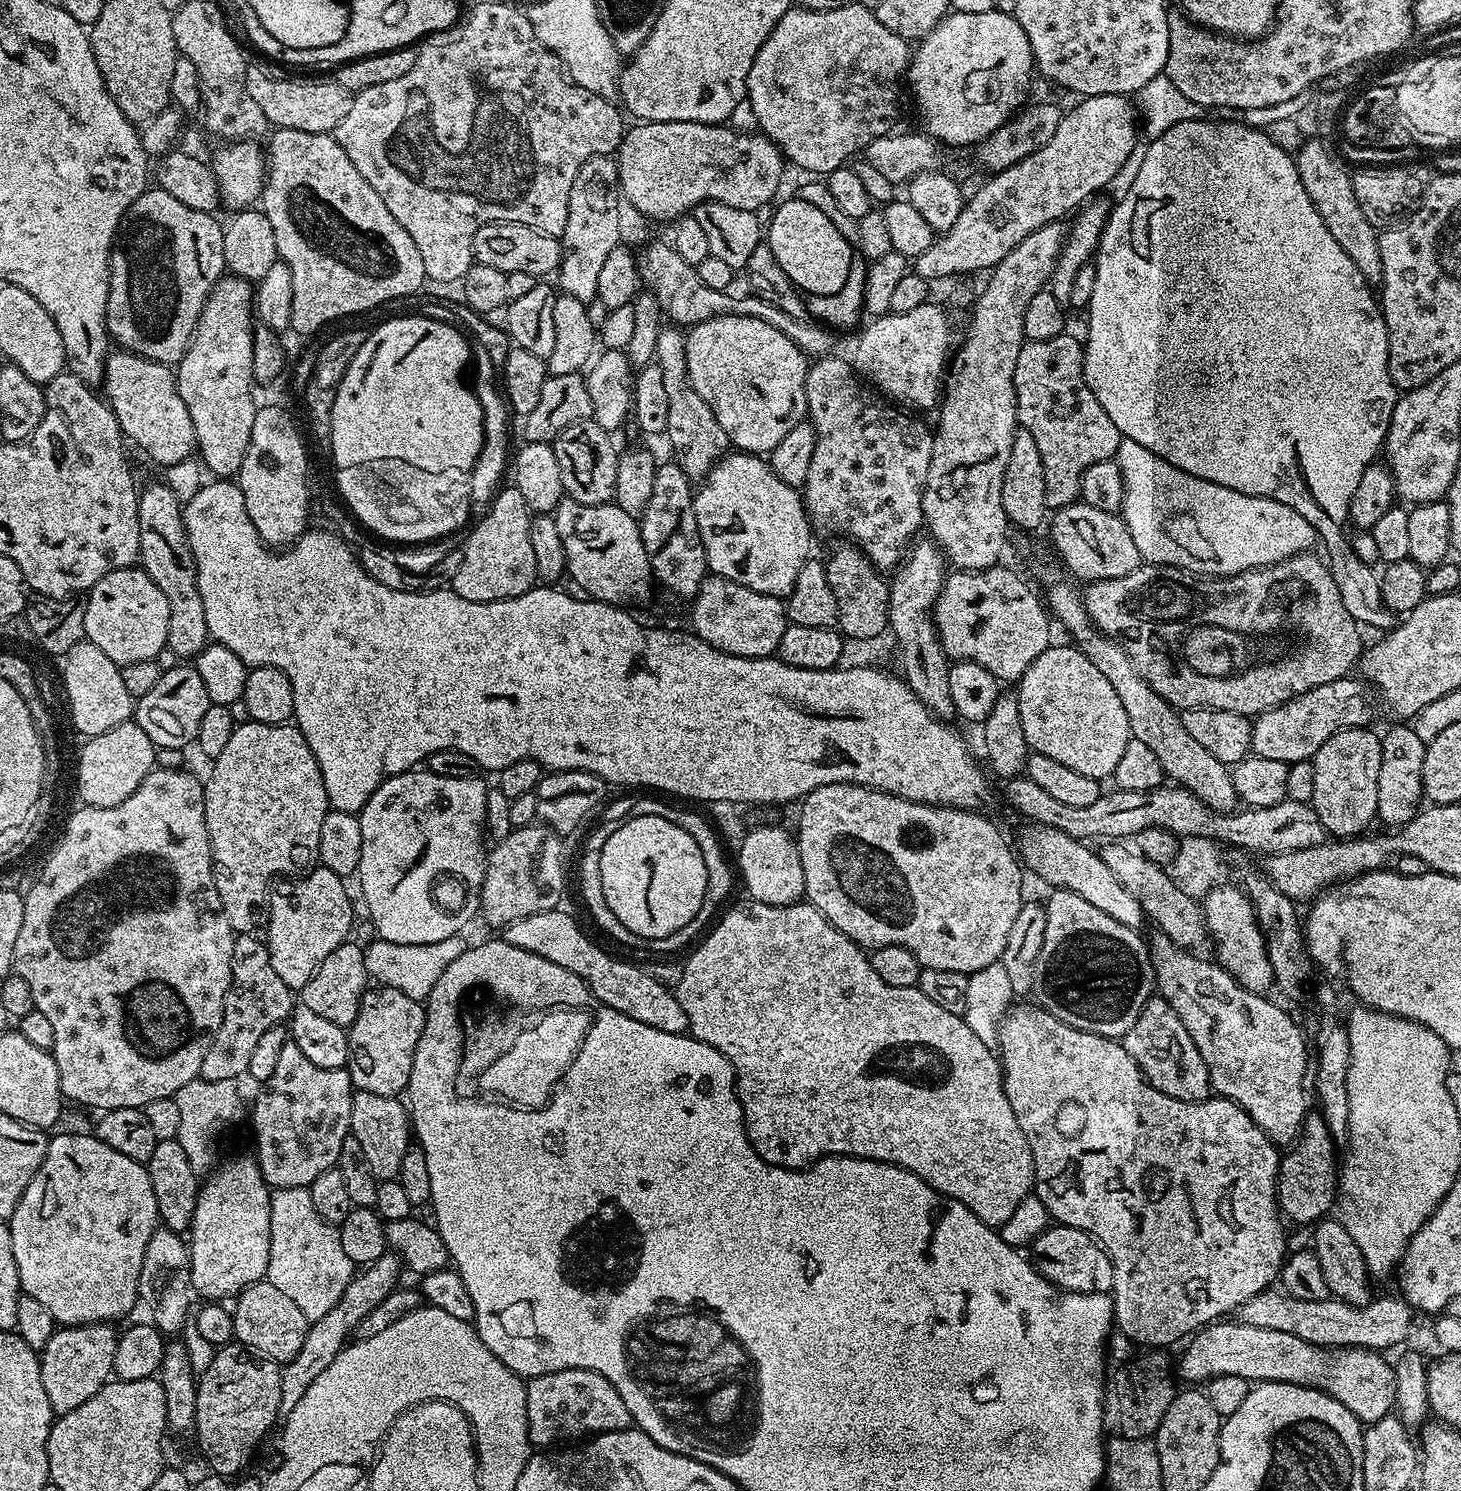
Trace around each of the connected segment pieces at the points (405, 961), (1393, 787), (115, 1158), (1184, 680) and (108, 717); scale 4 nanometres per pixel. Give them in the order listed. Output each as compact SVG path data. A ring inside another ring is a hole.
M463 935L442 938L442 942L426 942L425 944L399 944L398 942L386 942L373 939L372 945L364 948L364 961L369 977L379 982L385 988L402 990L406 998L427 1001L430 990L438 983L438 978L458 954L462 954L466 947Z
M1404 722L1396 725L1380 736L1382 746L1382 767L1378 769L1378 810L1379 823L1389 824L1395 830L1400 825L1410 822L1419 814L1426 797L1422 786L1422 762L1426 741L1418 738L1415 727Z
M60 1132L48 1141L46 1158L42 1166L38 1166L38 1174L26 1186L14 1214L10 1217L12 1229L12 1245L14 1246L14 1262L18 1266L18 1278L23 1295L37 1299L50 1310L50 1314L56 1319L57 1325L71 1326L73 1324L107 1324L117 1322L132 1307L137 1306L139 1297L139 1271L142 1268L142 1258L146 1251L146 1244L151 1235L158 1229L158 1206L154 1198L154 1186L150 1186L150 1174L147 1167L134 1158L126 1158L126 1154L118 1154L118 1150L110 1150L106 1142L102 1142L95 1134L83 1136L80 1132Z
M1299 552L1267 568L1223 578L1205 578L1183 568L1145 563L1122 578L1091 581L1082 595L1092 623L1119 642L1142 678L1167 704L1177 710L1234 710L1255 718L1298 694L1306 694L1306 690L1340 680L1359 665L1361 625L1346 614L1331 567L1312 555L1316 554ZM1196 628L1220 628L1232 636L1192 636Z
M87 638L80 640L78 646L70 646L70 650L62 657L64 663L64 692L68 695L67 711L76 716L71 727L81 732L81 737L97 736L106 730L114 730L122 722L133 719L134 698L130 690L126 690L126 682L121 665L114 663L98 646L94 646Z

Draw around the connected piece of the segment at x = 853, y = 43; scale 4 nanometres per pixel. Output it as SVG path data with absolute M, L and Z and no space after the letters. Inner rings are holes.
M863 2L840 4L837 8L789 7L788 12L782 14L778 26L774 26L774 30L766 38L766 42L762 42L762 46L750 66L746 99L754 110L756 128L763 135L767 136L769 140L773 140L780 147L780 153L783 154L785 161L789 165L797 164L801 168L799 170L801 173L821 172L821 174L827 174L845 167L851 161L848 159L855 152L863 153L870 146L870 142L874 142L874 138L882 138L889 135L897 127L897 125L895 126L896 119L900 116L899 80L903 81L908 75L909 59L909 41L902 39L898 34L894 34L894 30L886 30L886 26L882 26L882 22L878 22L875 11L865 6Z

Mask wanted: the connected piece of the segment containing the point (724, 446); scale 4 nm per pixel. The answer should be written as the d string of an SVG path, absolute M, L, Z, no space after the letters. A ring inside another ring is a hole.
M676 326L661 327L658 334L655 364L662 370L662 379L666 389L666 398L670 402L666 426L666 441L672 447L671 459L687 474L693 482L703 481L712 471L717 461L729 451L728 435L722 426L718 426L718 418L714 418L714 410L706 406L706 398L694 390L690 382L690 374L686 370L685 333Z

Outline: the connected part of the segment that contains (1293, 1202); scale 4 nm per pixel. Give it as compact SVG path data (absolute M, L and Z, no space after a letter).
M1309 1111L1308 1117L1304 1120L1302 1134L1296 1137L1296 1143L1291 1145L1280 1157L1280 1171L1276 1174L1276 1203L1283 1215L1289 1221L1296 1224L1308 1224L1319 1221L1327 1217L1328 1212L1333 1211L1338 1200L1338 1185L1340 1183L1340 1173L1338 1171L1338 1145L1332 1139L1330 1130L1326 1126L1324 1117L1319 1111Z

